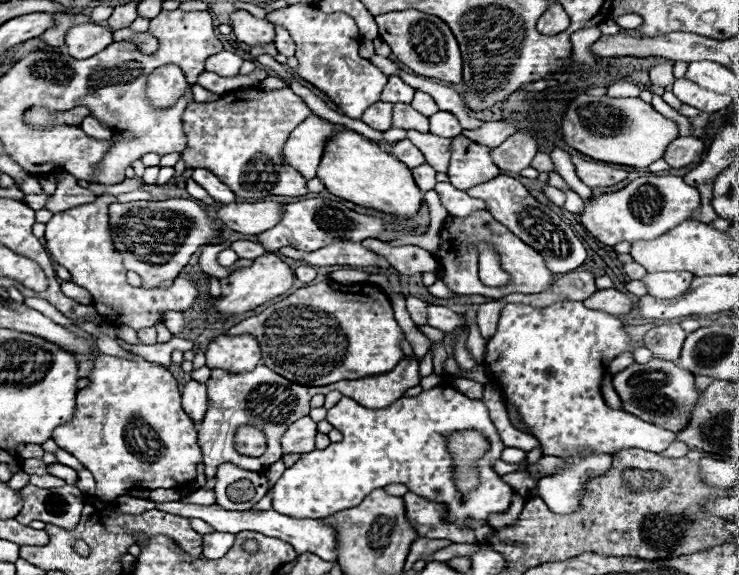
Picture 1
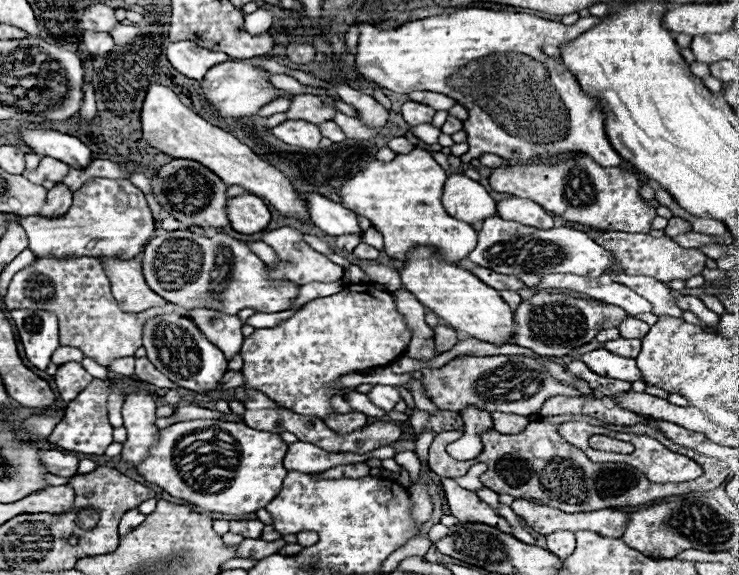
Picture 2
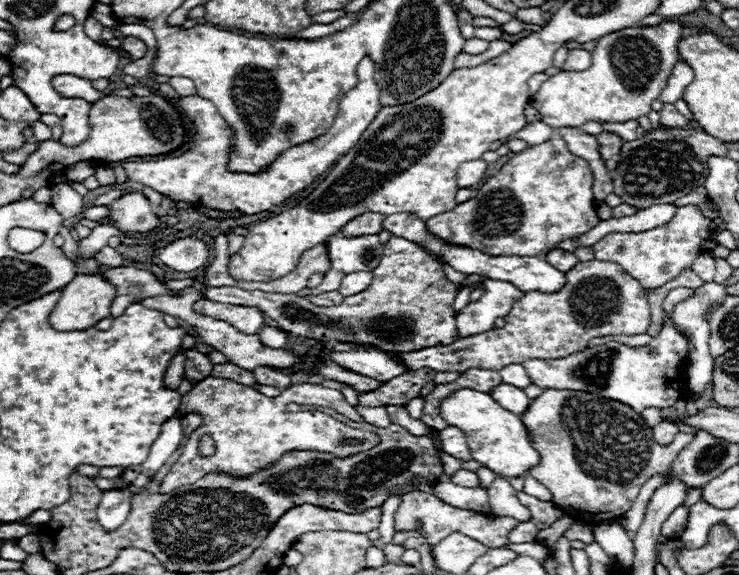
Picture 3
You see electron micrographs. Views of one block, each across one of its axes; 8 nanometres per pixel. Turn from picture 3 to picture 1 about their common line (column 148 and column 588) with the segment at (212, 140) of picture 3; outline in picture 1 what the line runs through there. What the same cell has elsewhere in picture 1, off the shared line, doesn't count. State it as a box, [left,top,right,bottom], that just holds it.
[572,158,628,188]

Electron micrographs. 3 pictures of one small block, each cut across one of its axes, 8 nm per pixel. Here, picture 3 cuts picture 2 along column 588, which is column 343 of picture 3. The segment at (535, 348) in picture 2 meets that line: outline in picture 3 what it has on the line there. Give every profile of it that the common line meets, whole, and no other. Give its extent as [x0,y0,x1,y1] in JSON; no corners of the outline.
[206,236,458,352]

